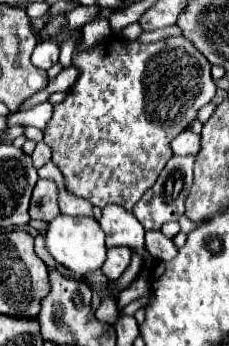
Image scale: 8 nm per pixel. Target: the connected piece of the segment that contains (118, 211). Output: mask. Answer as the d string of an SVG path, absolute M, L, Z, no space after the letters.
M115 204L105 206L99 226L105 232L107 248L129 246L131 250L137 250L143 258L147 258L145 230L143 230L143 226L139 226L139 220L131 212L127 212L121 206L115 206Z

